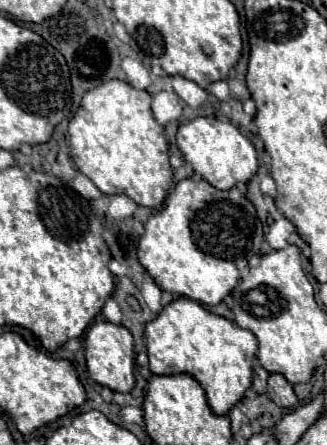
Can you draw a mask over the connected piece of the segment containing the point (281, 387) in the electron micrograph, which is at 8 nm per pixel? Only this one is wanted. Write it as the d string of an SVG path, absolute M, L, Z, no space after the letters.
M270 374L268 378L268 396L272 398L274 404L290 410L298 404L298 398L292 390L292 384L282 376L282 374Z

